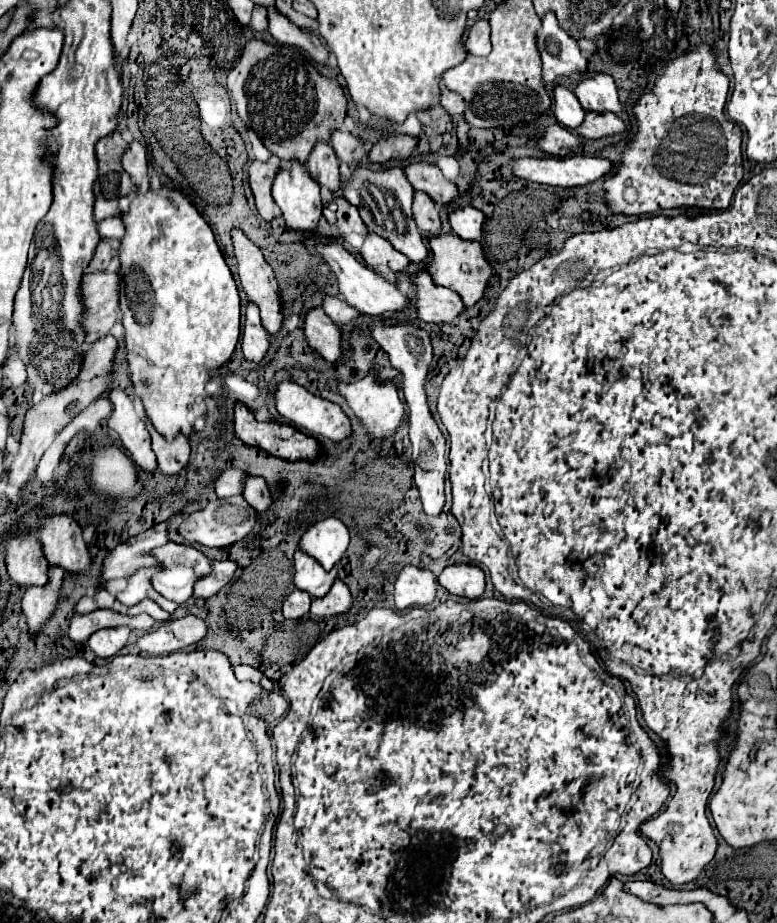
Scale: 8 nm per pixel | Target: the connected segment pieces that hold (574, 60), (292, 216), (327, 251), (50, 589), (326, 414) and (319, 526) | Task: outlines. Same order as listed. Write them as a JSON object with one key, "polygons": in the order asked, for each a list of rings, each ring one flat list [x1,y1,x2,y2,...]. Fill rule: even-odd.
{"polygons":[[[545,13,541,29,537,31,537,49,543,69,553,71,557,77,569,77,573,71,585,73,587,59,581,55,577,41,565,33,553,13]],[[299,161,281,163,273,181,273,199,279,205,287,227,293,231,311,231,321,217,319,185]],[[317,243,315,251,319,253,319,257,331,267,335,279,337,279,337,287,339,293,345,297,345,301,349,305,353,305,359,313,365,315,383,315,383,313,393,313,393,311,401,311,409,301,405,295,399,293,399,289,393,283,387,283,385,279,377,277,369,267,365,267,363,263,359,263,343,245,339,243]],[[49,565,49,581,43,587,27,587,23,595,23,613,27,617,29,635,35,635,41,625,53,615,59,599,59,587,63,581,63,569]],[[281,381,277,385,277,389,275,389,275,407,277,407,281,417,289,419,295,427,307,431,309,435,327,437,331,441,343,441,351,433,351,423,349,423,347,415,339,409,339,405,309,393,307,389,303,389,301,385,297,385,293,381]],[[335,517,311,525,299,543,301,551,307,553,309,557,315,557,315,561,321,567,325,567,325,571,335,567,335,563,345,553,347,545,349,545,349,531]]]}

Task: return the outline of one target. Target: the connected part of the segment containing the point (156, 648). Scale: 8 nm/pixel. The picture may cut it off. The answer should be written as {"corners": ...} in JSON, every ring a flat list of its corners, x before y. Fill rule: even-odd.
{"corners":[[187,615,181,619,165,621,157,629,141,635,137,639,137,647,141,649,141,653,147,653,147,655,165,655,201,641,205,633,207,633,205,621,193,615]]}

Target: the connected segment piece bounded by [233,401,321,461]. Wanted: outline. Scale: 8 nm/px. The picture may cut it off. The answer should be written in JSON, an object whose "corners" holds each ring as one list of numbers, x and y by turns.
{"corners":[[235,403,235,437,245,445,253,445,265,449,275,457,283,457,289,461,309,459,315,461,319,457,321,445,303,433,299,433,291,425,283,425,277,421,257,421,255,413,247,409,243,403]]}

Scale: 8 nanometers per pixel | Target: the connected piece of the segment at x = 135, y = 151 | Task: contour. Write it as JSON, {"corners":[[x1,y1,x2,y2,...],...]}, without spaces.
{"corners":[[131,141,121,155,121,165,129,173,131,183,139,185,147,177,147,149,141,143]]}

